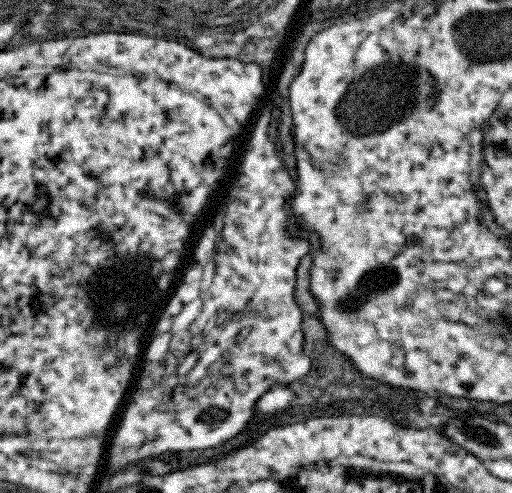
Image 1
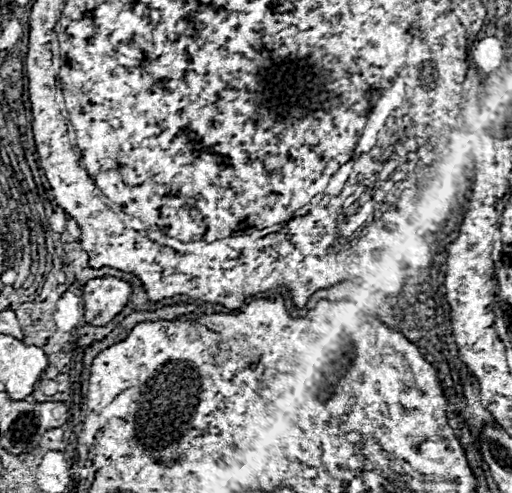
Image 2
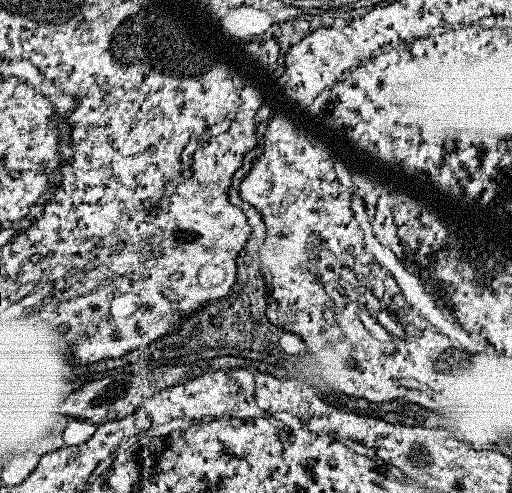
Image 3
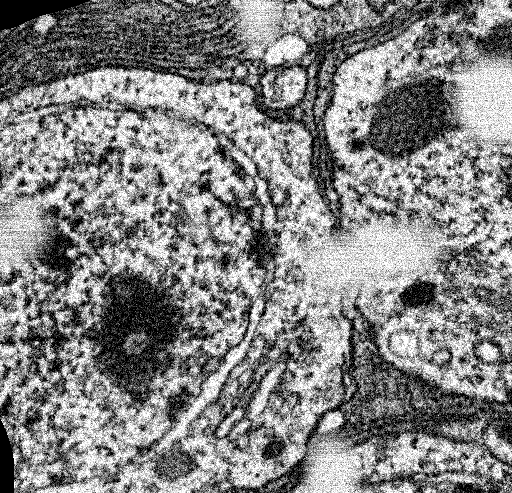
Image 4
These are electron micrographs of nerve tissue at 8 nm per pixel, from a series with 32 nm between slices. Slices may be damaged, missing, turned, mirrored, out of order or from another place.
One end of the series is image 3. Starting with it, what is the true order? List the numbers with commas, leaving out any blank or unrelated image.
3, 4, 1, 2

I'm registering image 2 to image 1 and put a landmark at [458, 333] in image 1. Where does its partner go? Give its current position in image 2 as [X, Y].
[392, 448]

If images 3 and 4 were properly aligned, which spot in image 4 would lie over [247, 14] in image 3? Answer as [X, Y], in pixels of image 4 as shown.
[284, 42]

